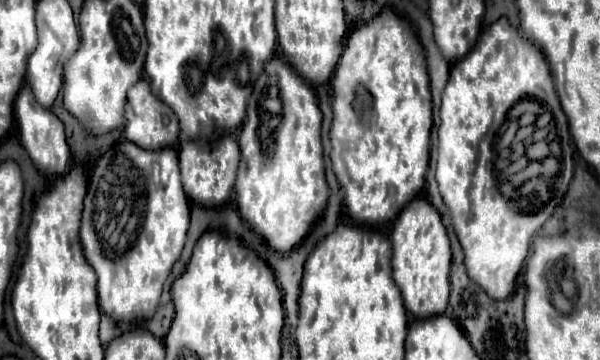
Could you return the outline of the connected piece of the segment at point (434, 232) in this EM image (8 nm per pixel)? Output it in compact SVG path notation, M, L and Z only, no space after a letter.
M415 198L393 224L393 280L403 294L407 312L415 318L429 318L445 314L449 302L449 272L451 272L451 246L447 228L441 214L427 198Z

